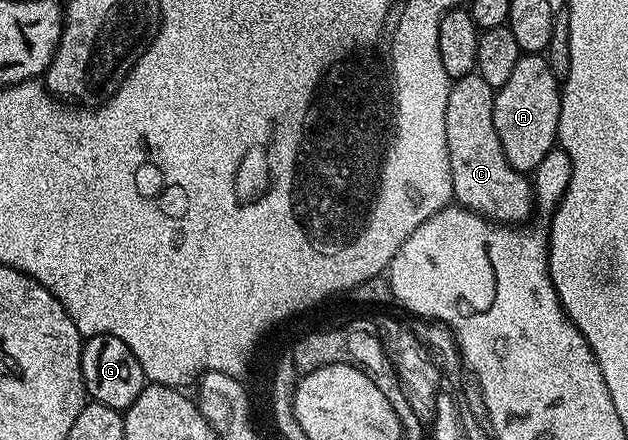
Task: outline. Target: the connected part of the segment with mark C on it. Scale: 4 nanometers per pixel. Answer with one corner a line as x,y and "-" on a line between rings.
476,72
454,79
449,92
449,104
445,107
445,136
449,148
449,168
451,169
451,193
454,201
464,210
472,210
492,222
504,224
523,224
536,209
533,182
526,173
514,170
505,160
505,148
501,148
501,140
497,136
497,128
493,124
493,104
495,90

